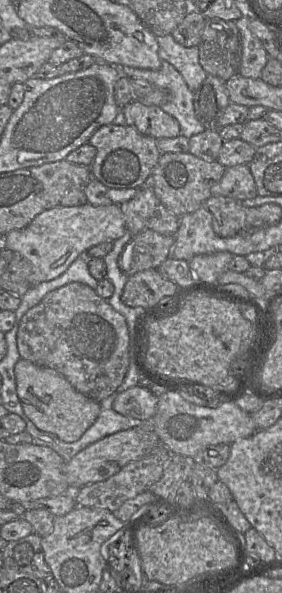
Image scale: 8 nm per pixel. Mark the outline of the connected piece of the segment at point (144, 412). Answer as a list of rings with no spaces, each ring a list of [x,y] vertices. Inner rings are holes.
[[[133,386],[118,394],[113,409],[134,421],[151,422],[156,413],[158,397],[144,386]]]

